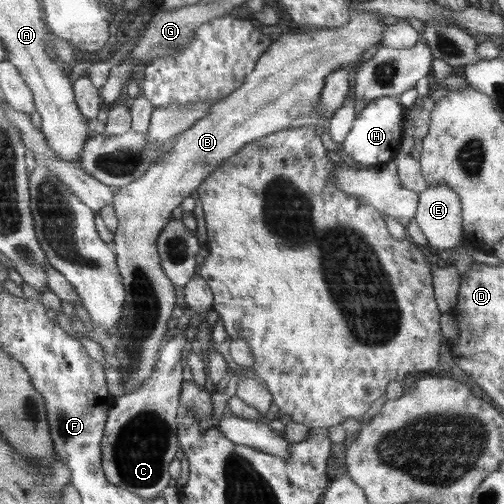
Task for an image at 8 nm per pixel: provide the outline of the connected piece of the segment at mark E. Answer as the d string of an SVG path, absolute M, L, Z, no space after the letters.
M438 182L418 193L414 222L427 239L427 244L444 254L456 248L462 242L460 200L457 194L446 184Z

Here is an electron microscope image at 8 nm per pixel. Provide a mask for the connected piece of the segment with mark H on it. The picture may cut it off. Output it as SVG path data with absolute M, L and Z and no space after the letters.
M379 97L365 103L364 108L354 117L351 128L341 143L343 152L351 160L354 160L361 167L377 165L379 162L392 160L399 151L399 142L402 138L402 115L401 105L398 103L398 97Z

